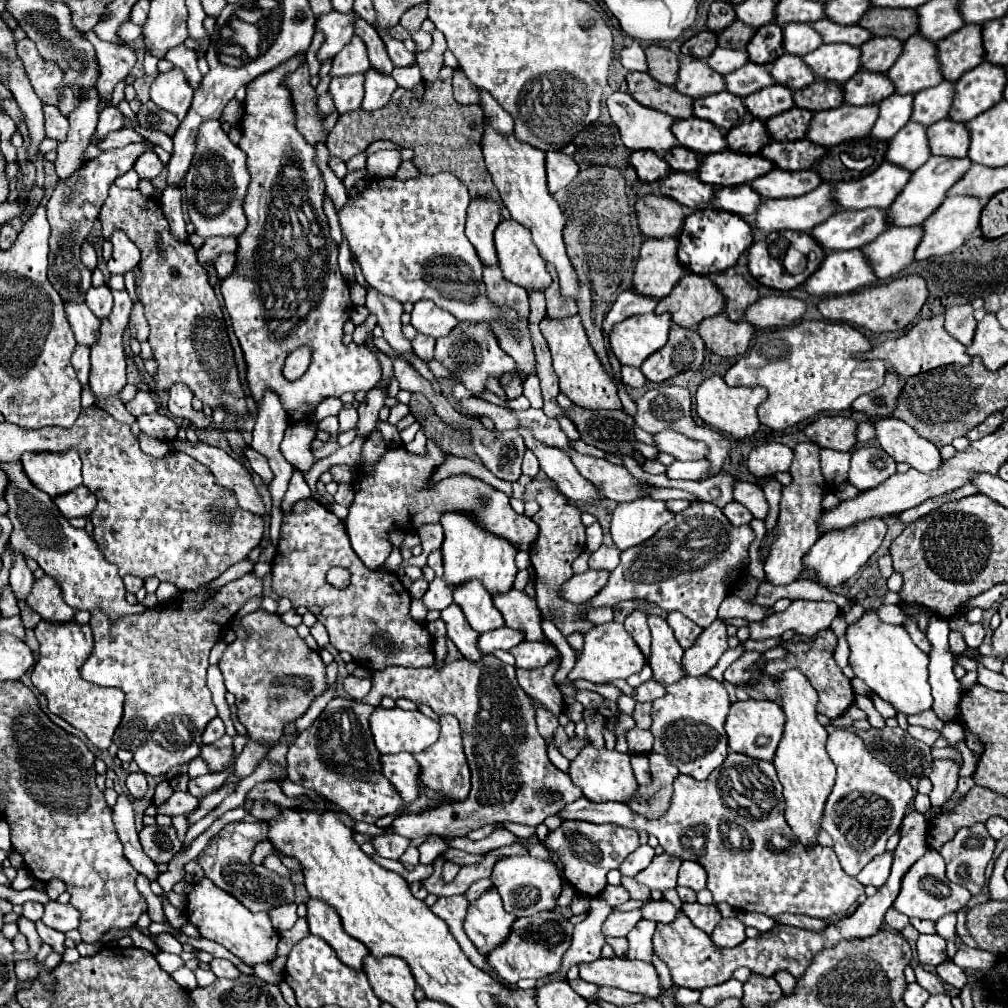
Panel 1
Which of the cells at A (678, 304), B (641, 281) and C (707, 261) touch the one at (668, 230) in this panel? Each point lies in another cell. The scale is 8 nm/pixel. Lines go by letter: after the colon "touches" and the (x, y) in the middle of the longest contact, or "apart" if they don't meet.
A: apart
B: touches (660, 237)
C: touches (681, 227)

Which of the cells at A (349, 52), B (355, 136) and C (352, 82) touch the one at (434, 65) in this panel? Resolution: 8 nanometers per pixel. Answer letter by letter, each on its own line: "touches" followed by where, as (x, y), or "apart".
A: apart
B: touches (436, 78)
C: apart

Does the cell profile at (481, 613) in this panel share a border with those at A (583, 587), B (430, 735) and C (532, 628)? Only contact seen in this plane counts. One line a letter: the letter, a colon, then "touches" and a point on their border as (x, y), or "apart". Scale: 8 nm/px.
A: apart
B: apart
C: touches (498, 609)

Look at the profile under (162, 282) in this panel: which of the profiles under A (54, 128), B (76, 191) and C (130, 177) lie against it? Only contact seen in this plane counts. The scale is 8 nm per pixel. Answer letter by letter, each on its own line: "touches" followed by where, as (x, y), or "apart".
A: apart
B: touches (104, 200)
C: touches (124, 188)

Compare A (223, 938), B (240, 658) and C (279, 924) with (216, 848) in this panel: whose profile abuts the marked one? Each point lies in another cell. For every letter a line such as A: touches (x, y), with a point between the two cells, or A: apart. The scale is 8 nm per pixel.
A: touches (234, 897)
B: apart
C: touches (281, 905)

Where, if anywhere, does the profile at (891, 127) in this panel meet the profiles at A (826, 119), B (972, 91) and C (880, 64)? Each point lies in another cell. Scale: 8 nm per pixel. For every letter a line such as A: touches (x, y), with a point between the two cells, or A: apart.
A: touches (874, 122)
B: apart
C: apart

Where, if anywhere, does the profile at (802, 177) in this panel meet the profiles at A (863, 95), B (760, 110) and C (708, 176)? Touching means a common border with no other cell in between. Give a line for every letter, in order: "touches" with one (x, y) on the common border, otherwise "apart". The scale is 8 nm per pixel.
A: apart
B: apart
C: touches (761, 175)

